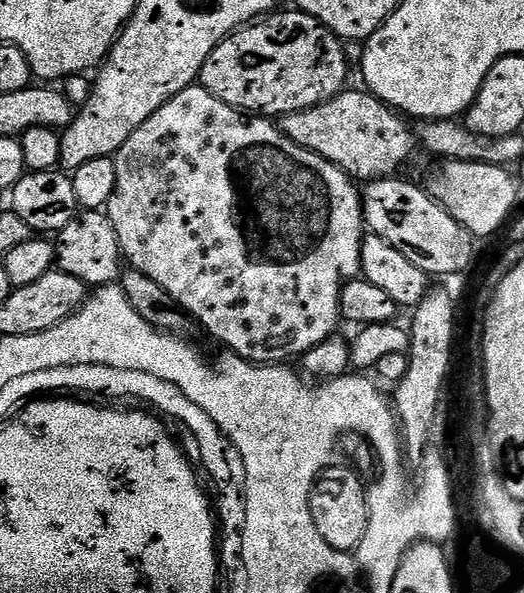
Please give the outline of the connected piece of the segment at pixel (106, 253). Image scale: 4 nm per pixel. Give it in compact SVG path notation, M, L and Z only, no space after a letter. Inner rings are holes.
M81 210L67 224L67 228L57 231L55 235L57 247L56 269L67 272L67 276L75 276L87 288L112 286L123 273L123 259L119 248L119 236L115 236L115 228L111 224L108 213L101 210Z

